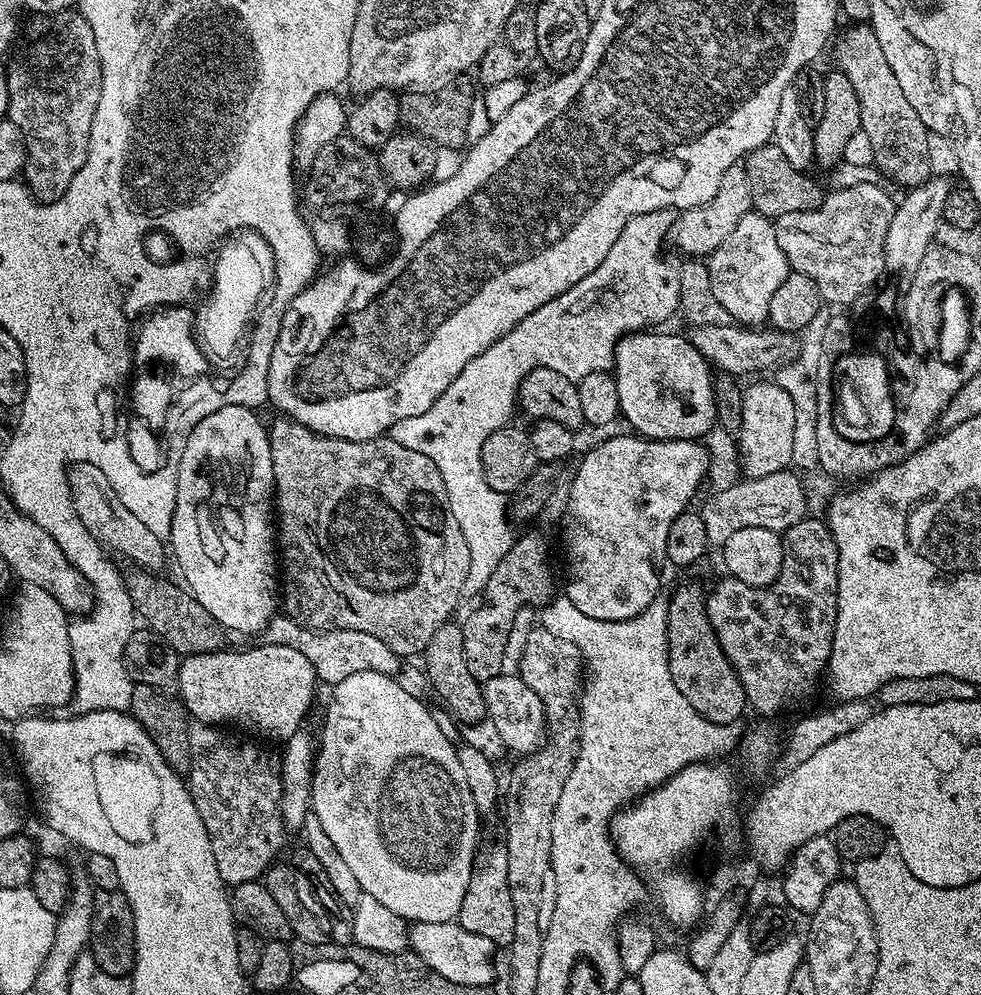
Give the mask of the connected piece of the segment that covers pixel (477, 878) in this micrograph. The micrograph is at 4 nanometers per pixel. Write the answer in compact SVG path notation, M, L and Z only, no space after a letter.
M503 839L481 843L472 863L470 886L458 910L456 920L472 934L484 935L495 946L507 946L514 938L514 902L510 902L508 846Z

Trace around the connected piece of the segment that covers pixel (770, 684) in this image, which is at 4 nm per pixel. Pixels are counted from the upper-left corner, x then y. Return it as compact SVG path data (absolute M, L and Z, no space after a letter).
M805 518L794 526L790 526L782 536L784 549L782 550L782 570L778 574L776 581L766 588L751 588L746 586L746 582L738 582L738 578L725 575L724 580L717 582L706 596L706 612L710 618L710 624L714 626L714 632L718 634L718 642L738 678L742 682L742 690L748 699L748 708L756 711L760 716L772 716L775 712L784 712L791 704L800 704L803 700L808 700L816 692L816 679L825 675L830 650L832 649L832 639L834 638L834 626L836 625L836 591L838 590L838 546L832 537L827 523L823 519L811 520Z

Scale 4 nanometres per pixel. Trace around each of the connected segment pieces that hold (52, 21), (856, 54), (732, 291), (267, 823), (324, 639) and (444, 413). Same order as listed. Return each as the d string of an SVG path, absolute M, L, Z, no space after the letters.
M69 10L66 12L54 12L51 14L36 14L31 17L32 21L25 23L22 28L22 40L24 45L17 47L11 53L10 59L6 64L8 73L8 115L6 117L18 130L24 139L24 170L22 173L23 183L27 184L28 191L32 193L37 201L47 202L62 198L78 170L86 162L86 154L90 146L90 126L94 122L94 110L98 110L98 98L102 90L102 66L98 58L98 46L94 42L94 30L90 30L90 22L82 15L79 10Z
M856 22L844 36L840 44L840 53L836 60L839 71L850 78L854 86L854 94L858 94L860 107L860 131L870 137L874 146L874 165L880 169L881 177L901 184L907 190L922 186L930 177L930 149L926 147L928 127L918 118L914 106L902 94L902 86L898 86L898 78L894 78L894 70L890 70L890 62L886 62L886 54L882 54L882 42L878 42L871 27L864 22Z
M750 211L706 260L715 298L741 326L760 326L768 320L770 300L790 273L786 254L778 246L775 223L761 212Z
M196 722L189 727L190 766L186 773L186 783L194 806L198 806L202 826L206 826L218 874L224 879L225 885L235 886L242 882L260 880L272 867L279 857L276 855L284 848L286 829L284 819L280 816L282 774L279 755L268 748L259 748L255 739L243 740L242 737L231 736L228 732L231 731L215 724Z
M277 614L269 618L268 624L263 630L262 640L265 644L274 646L286 646L298 650L310 662L310 666L316 672L317 681L334 686L342 682L342 678L350 678L350 674L366 674L377 672L390 677L397 675L402 664L401 657L397 656L386 642L374 638L374 634L362 634L362 630L326 630L321 632L314 628L308 628L305 624L299 624L287 614Z
M602 262L594 274L586 274L582 282L570 286L566 294L558 294L546 306L538 306L534 314L526 314L514 330L510 330L502 338L498 338L482 354L478 354L446 386L446 390L422 414L414 418L402 418L394 422L390 435L394 442L406 446L406 450L418 450L418 454L426 454L434 466L438 466L438 474L442 474L442 482L446 482L446 494L450 502L450 510L454 514L458 526L462 526L462 535L466 538L466 546L470 546L470 574L466 578L465 593L483 593L486 582L490 582L490 574L494 574L494 566L506 558L512 548L514 535L508 525L510 521L510 504L505 493L494 490L486 482L482 474L482 442L494 434L494 430L509 427L512 415L518 412L520 384L535 368L558 370L558 374L566 374L566 378L579 382L591 372L606 372L613 367L616 359L616 347L624 337L634 332L655 329L677 315L674 310L650 310L650 306L622 306L618 304L618 296L614 278L610 282L610 262Z

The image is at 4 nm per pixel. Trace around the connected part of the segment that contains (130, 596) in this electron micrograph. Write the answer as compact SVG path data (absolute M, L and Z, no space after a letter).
M131 570L123 573L126 600L134 609L137 617L144 620L149 629L157 632L181 658L196 654L216 652L225 647L225 629L213 618L210 610L192 597L187 587L175 584L152 570Z

